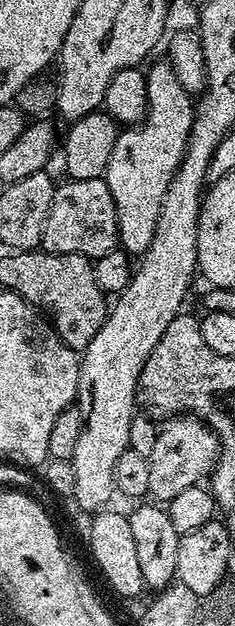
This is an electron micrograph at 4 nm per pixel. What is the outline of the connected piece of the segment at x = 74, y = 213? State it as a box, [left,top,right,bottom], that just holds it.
[39,177,120,259]

